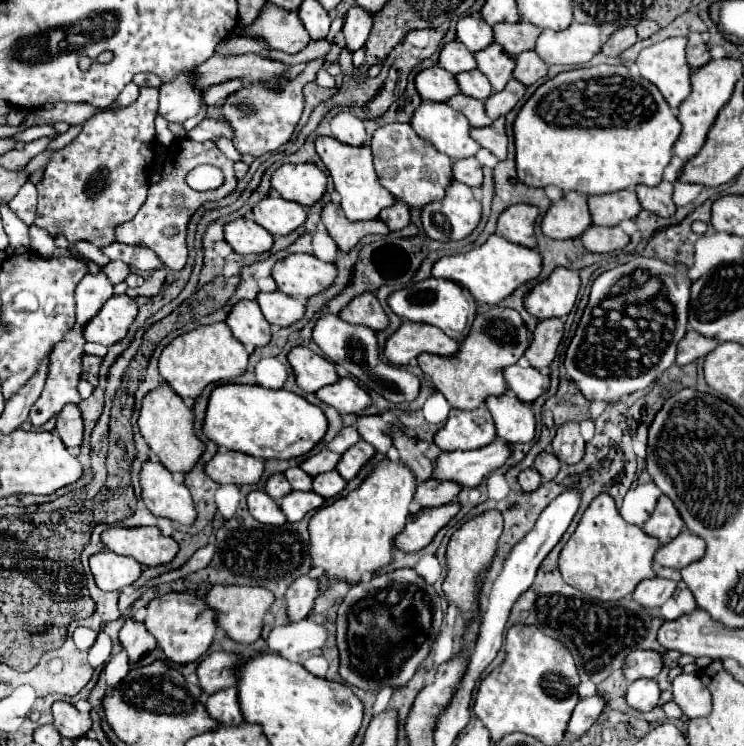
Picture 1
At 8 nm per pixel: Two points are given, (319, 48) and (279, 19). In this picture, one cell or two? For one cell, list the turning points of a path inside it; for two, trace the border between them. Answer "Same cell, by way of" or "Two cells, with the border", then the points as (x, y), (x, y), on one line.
Two cells, with the border (271, 49), (294, 55), (306, 48), (311, 40)

